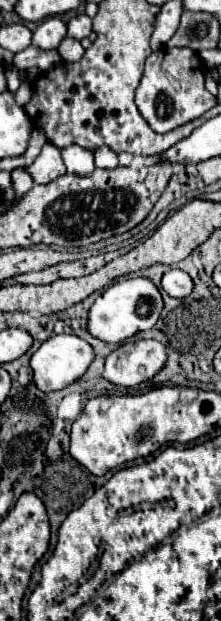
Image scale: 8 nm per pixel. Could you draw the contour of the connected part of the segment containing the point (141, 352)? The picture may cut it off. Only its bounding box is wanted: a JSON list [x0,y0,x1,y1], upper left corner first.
[103,339,167,387]

